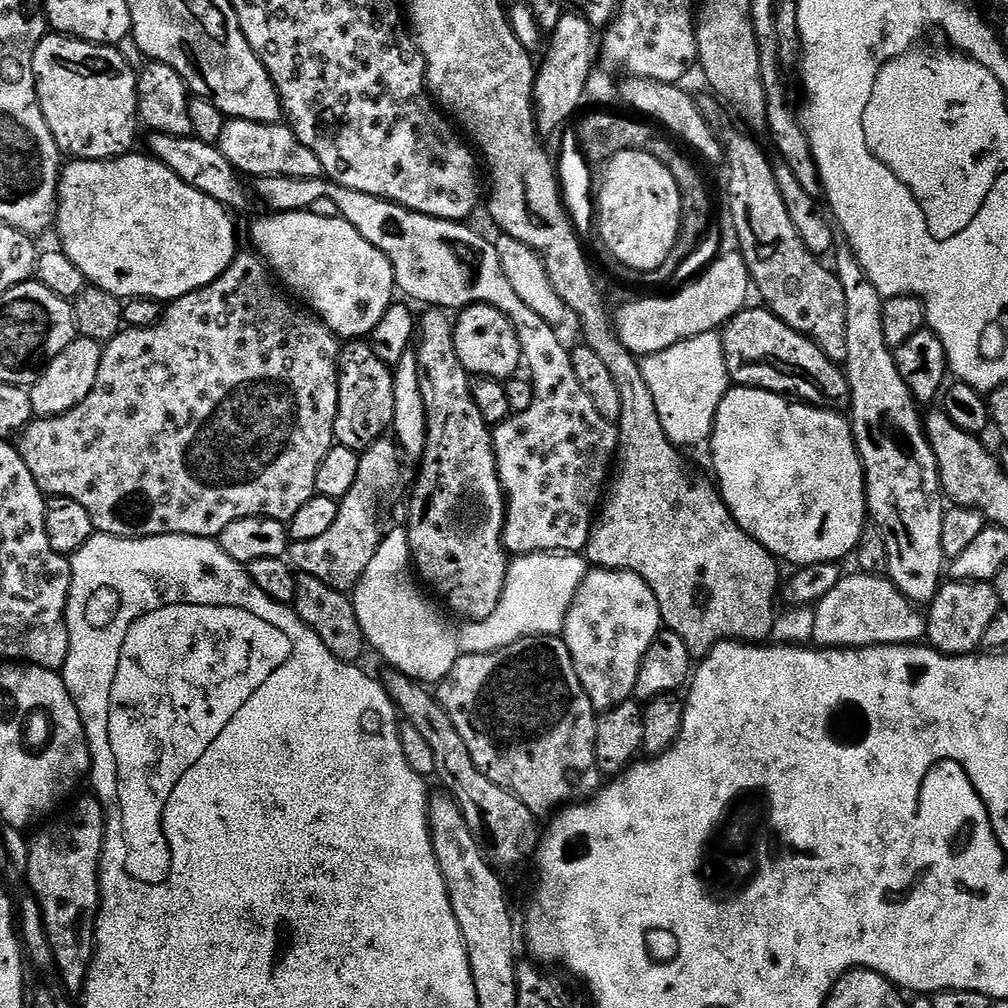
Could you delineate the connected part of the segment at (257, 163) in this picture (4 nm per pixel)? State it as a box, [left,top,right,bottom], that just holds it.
[219,119,324,180]

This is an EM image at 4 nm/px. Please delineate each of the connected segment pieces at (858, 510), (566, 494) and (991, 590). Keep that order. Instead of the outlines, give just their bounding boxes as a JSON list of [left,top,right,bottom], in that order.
[[710,386,868,566],[491,311,617,557],[927,582,1001,656]]

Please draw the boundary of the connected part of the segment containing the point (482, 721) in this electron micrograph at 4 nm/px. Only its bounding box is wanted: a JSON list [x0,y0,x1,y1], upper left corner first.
[434,636,602,818]

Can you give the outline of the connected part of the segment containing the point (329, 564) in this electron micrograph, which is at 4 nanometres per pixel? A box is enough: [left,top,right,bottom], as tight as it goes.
[290,438,401,594]

